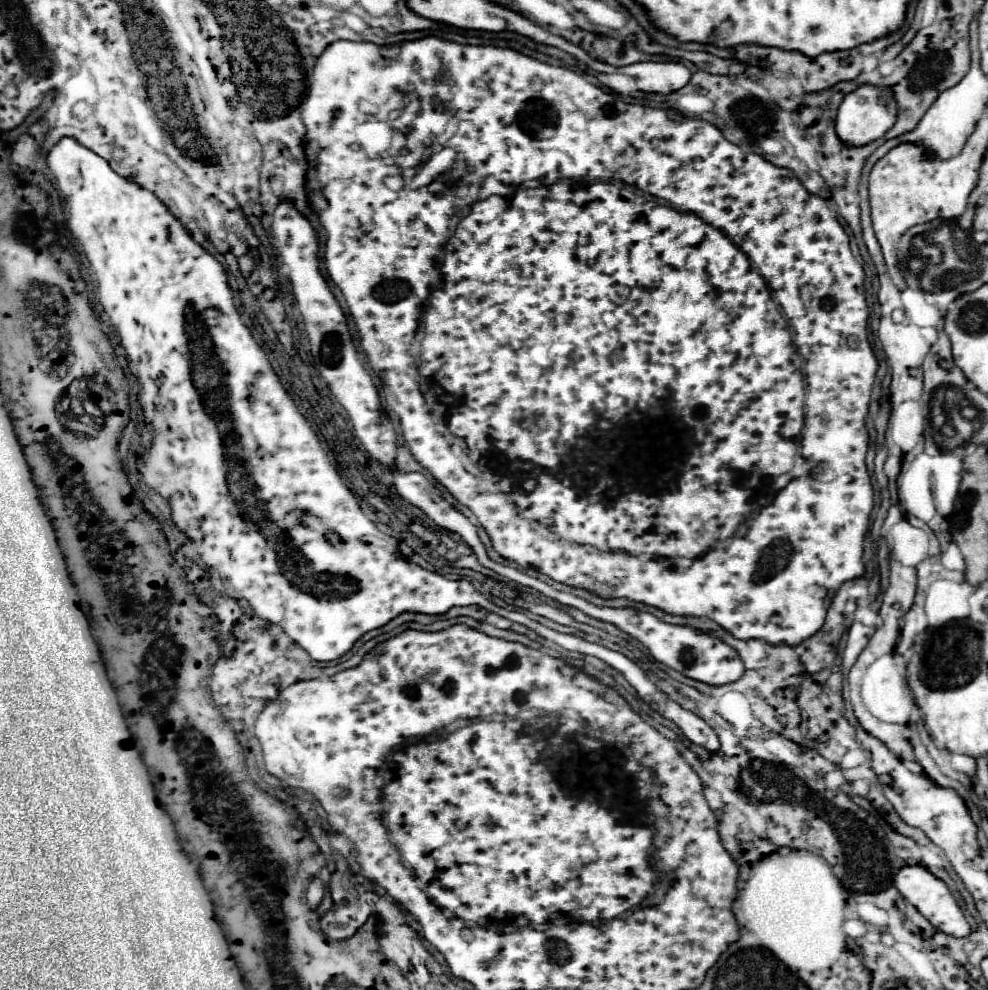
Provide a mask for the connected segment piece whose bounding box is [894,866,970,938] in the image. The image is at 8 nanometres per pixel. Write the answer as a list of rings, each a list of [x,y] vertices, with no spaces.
[[[904,866],[898,874],[896,874],[896,886],[898,886],[898,892],[918,908],[918,912],[934,926],[938,928],[940,932],[948,934],[948,936],[954,936],[954,938],[964,938],[970,934],[970,924],[966,922],[958,902],[954,900],[954,896],[950,894],[948,886],[938,880],[936,876],[932,876],[926,868],[922,866]]]

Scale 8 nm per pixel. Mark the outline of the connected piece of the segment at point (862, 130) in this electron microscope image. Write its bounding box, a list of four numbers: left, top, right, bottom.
[836,86,896,146]

